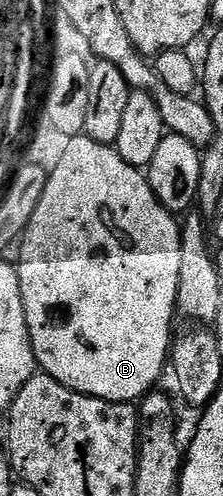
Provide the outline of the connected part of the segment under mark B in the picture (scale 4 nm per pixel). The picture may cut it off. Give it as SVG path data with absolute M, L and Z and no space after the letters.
M75 136L70 139L65 156L49 172L48 183L45 184L44 195L29 220L27 229L18 243L19 283L21 284L21 300L25 304L25 320L31 337L31 347L35 353L38 369L48 374L53 380L65 384L73 392L88 394L106 402L138 403L156 389L159 377L163 374L163 366L168 365L169 351L173 345L171 321L177 318L177 292L181 280L181 222L170 210L164 208L157 200L153 188L147 183L146 173L140 167L125 164L114 146L97 144L97 140L86 136Z

